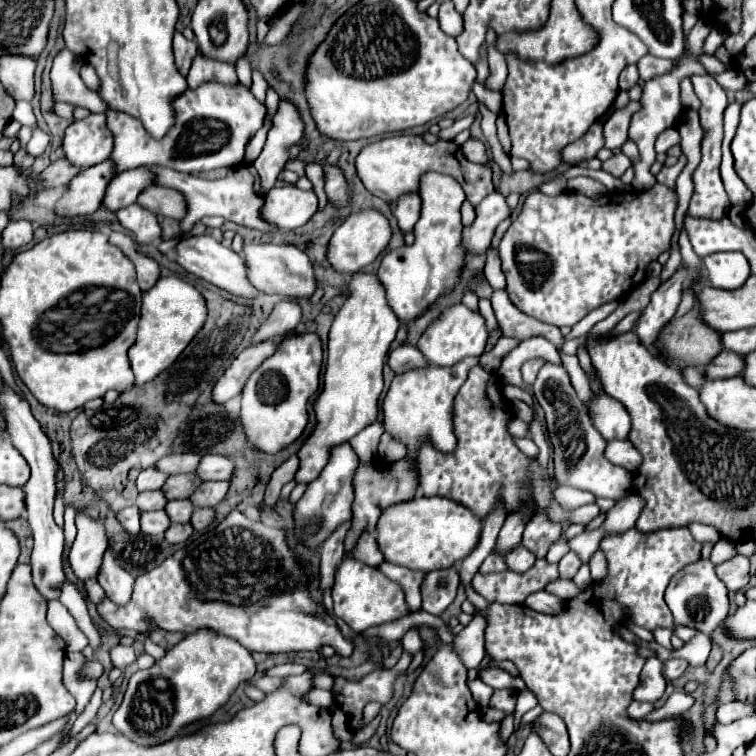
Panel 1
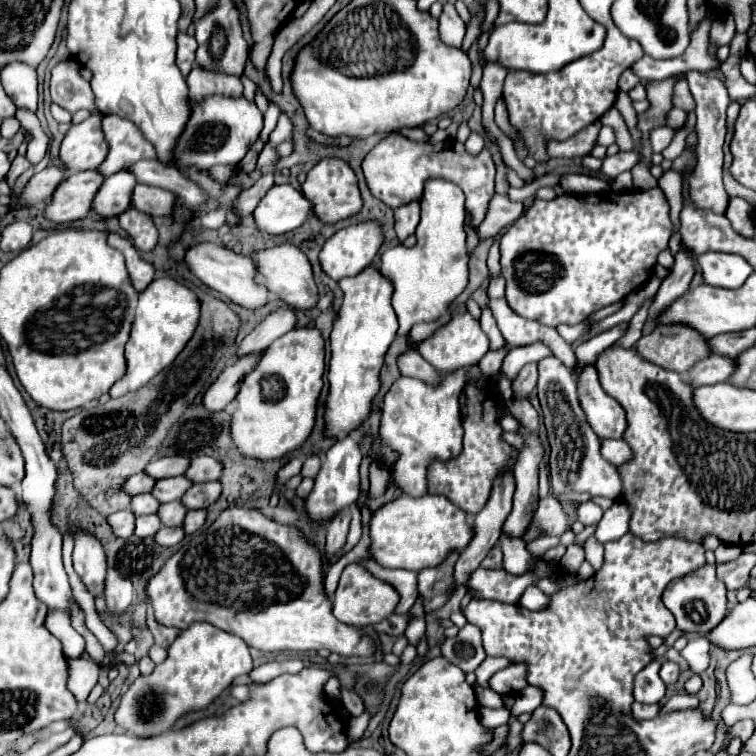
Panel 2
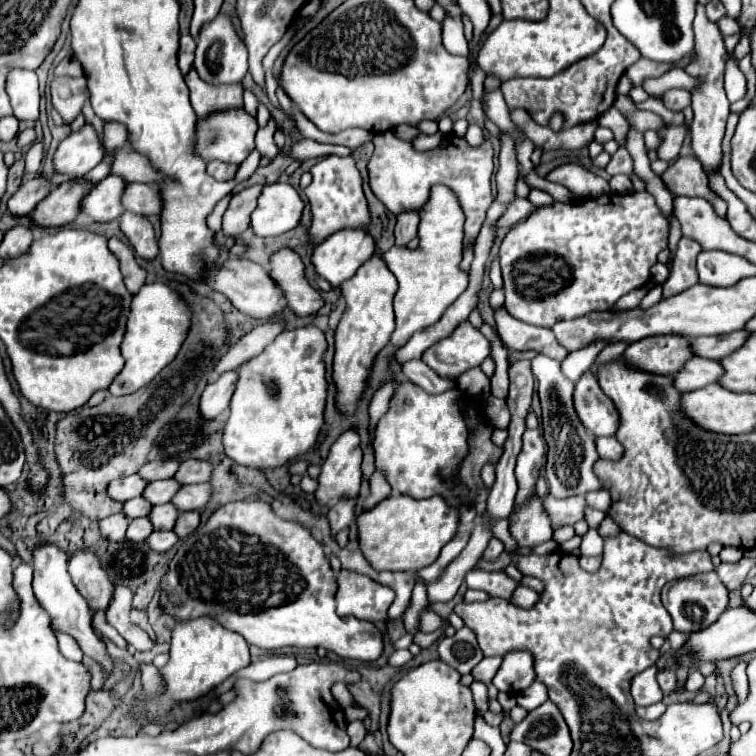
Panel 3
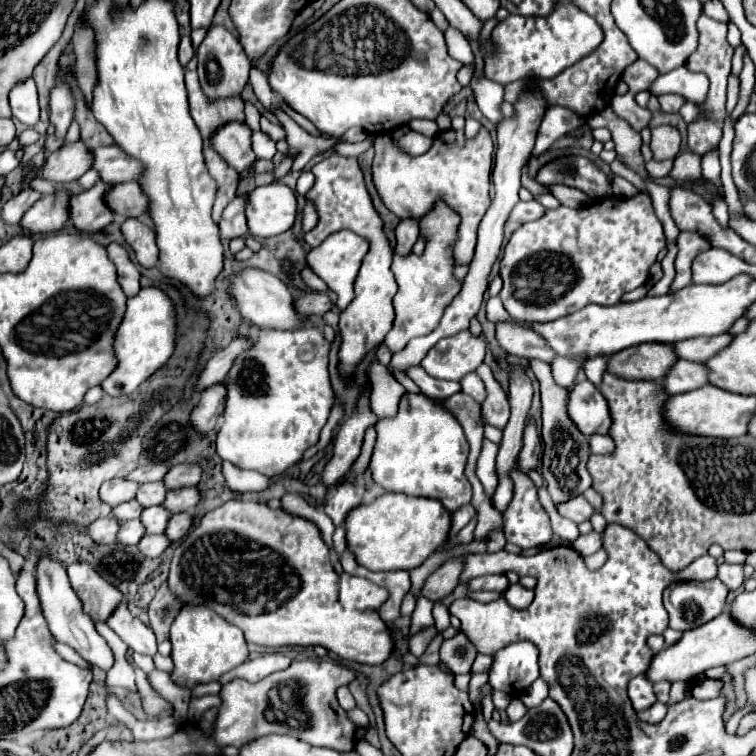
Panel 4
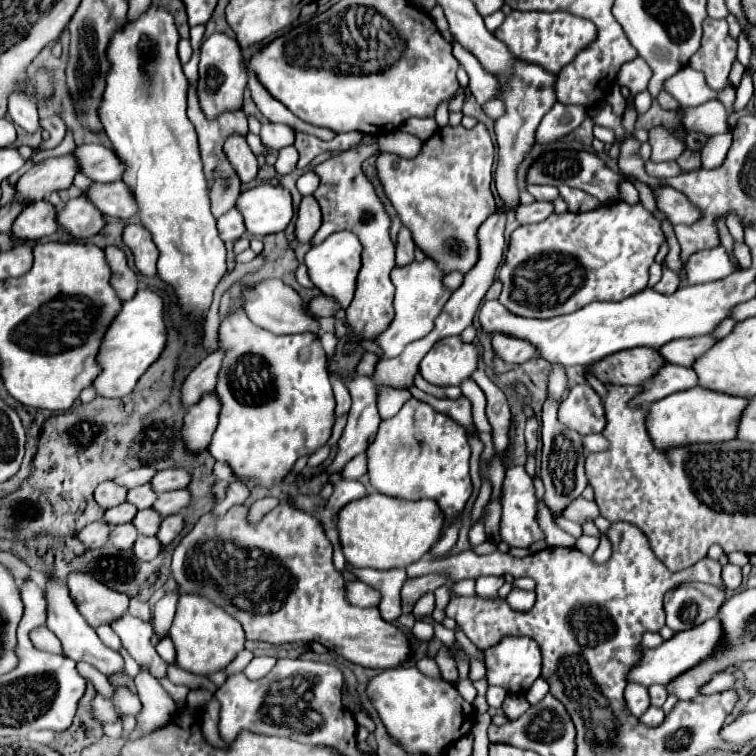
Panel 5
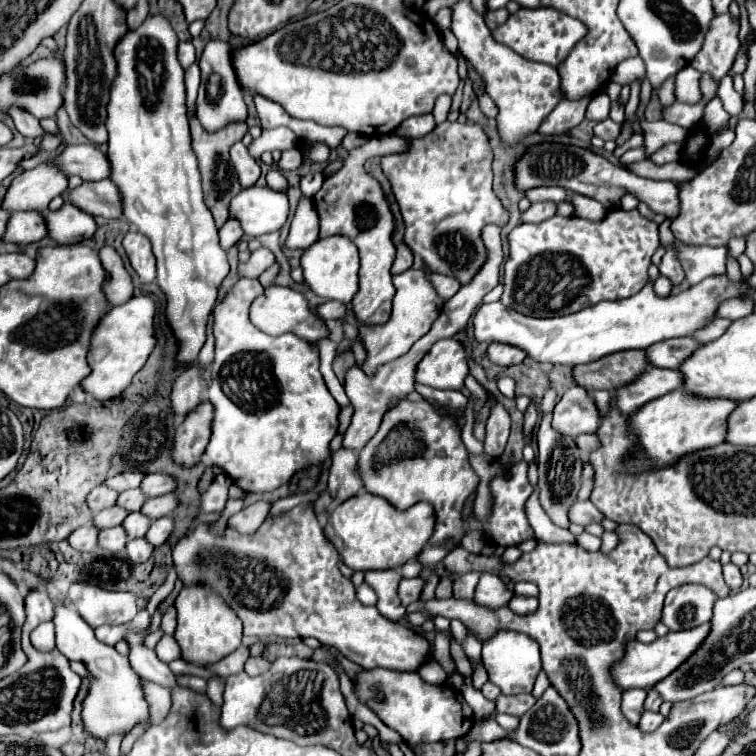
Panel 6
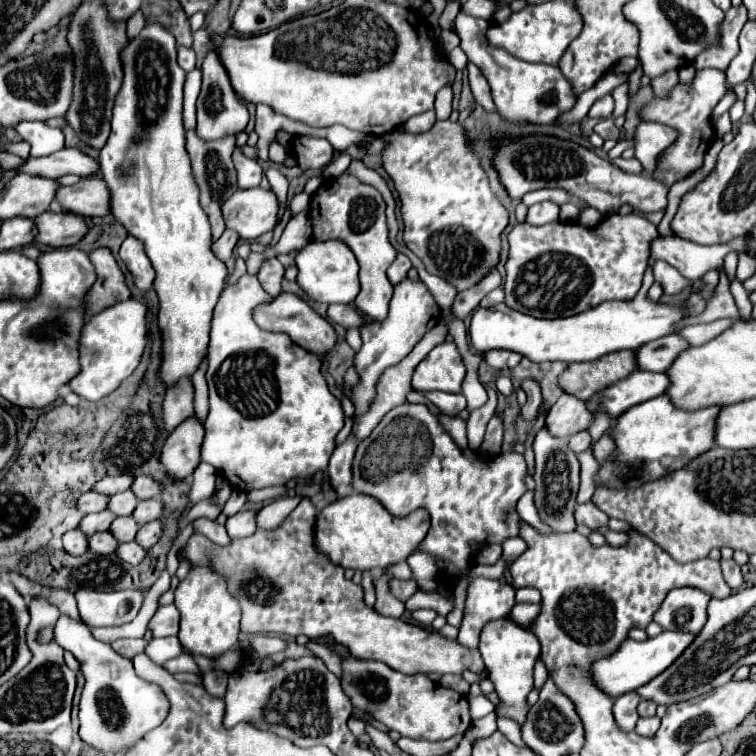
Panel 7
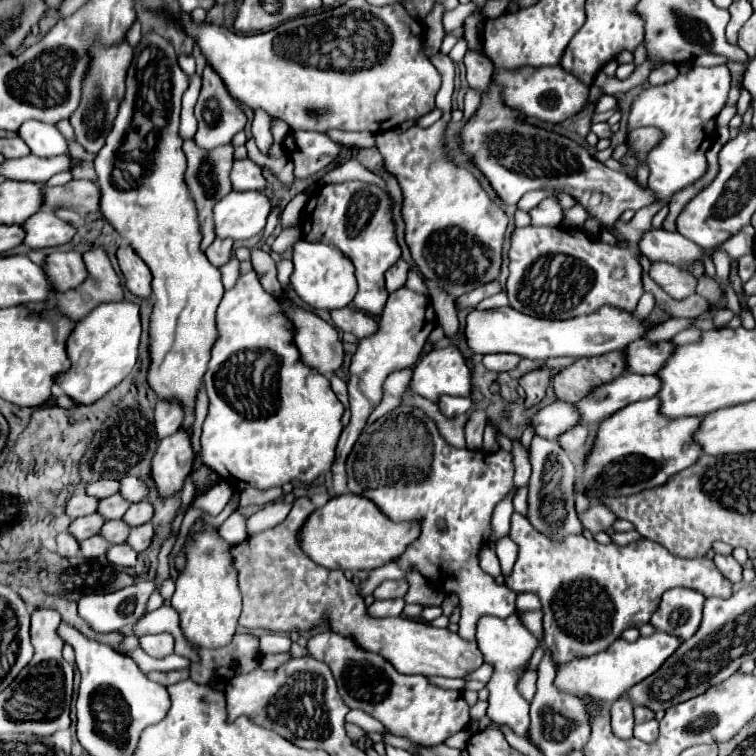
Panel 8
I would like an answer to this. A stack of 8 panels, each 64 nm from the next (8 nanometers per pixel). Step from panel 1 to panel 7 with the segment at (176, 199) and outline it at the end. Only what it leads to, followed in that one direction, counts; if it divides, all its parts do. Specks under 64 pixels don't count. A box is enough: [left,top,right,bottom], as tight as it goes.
[56,176,108,216]

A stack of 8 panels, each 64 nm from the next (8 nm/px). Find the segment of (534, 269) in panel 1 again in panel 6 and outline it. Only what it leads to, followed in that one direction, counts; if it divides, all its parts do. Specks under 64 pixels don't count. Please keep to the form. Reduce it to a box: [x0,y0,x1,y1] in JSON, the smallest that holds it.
[500,210,658,318]

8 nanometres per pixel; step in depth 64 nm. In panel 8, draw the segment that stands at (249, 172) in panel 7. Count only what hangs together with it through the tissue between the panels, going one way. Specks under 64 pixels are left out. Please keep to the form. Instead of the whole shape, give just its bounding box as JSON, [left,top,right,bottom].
[230,158,266,192]

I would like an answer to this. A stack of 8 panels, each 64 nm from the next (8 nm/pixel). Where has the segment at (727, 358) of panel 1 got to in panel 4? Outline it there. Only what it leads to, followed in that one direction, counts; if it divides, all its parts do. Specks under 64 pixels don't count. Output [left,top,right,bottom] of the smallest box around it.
[660,360,708,396]

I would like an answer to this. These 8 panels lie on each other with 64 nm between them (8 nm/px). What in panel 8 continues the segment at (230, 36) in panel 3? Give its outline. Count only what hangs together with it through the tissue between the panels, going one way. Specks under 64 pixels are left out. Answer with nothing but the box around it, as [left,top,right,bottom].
[194,68,246,150]

